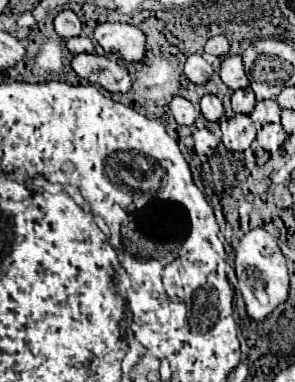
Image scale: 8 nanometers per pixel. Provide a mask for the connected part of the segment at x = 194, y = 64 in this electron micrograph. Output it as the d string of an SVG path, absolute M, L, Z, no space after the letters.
M193 54L185 62L185 76L193 84L205 84L213 76L213 68L211 68L211 64L203 56Z

